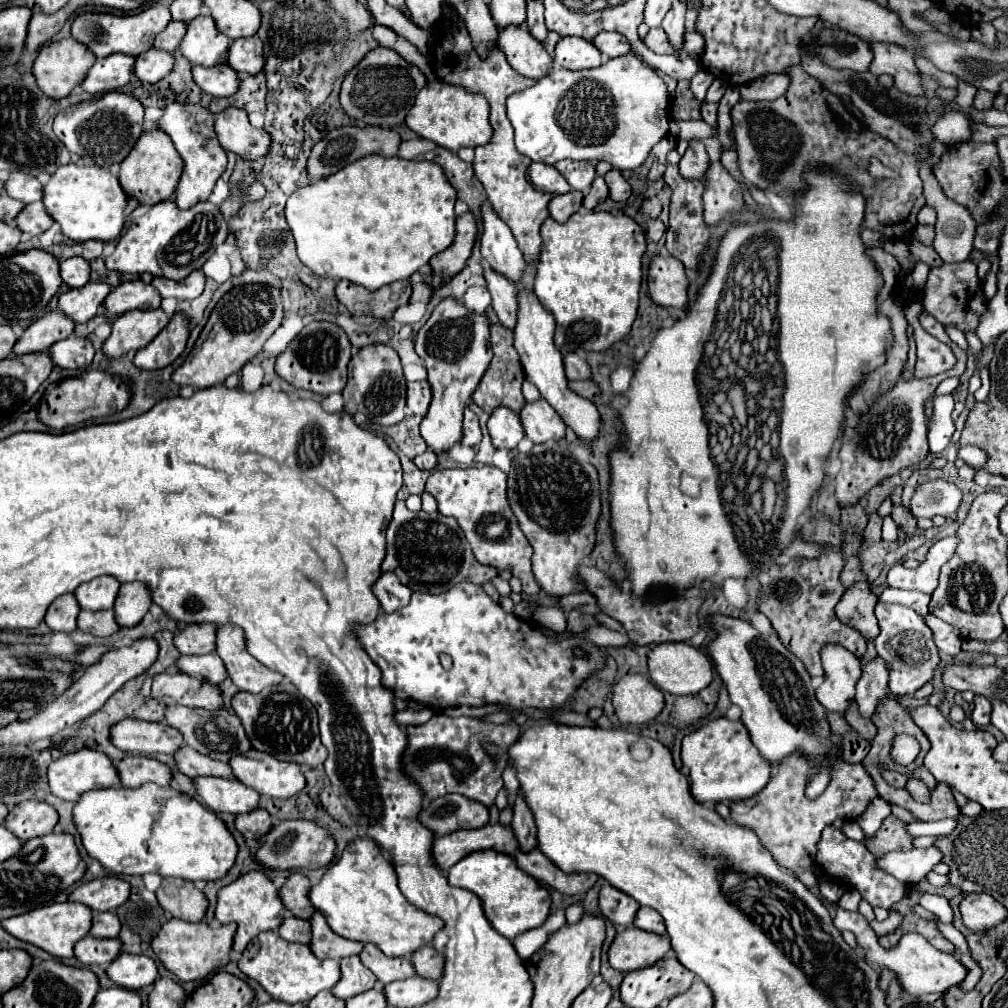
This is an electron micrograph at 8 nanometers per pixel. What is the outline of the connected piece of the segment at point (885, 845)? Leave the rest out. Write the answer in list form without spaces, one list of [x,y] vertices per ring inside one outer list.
[[[892,814],[882,822],[880,830],[868,838],[864,844],[872,852],[874,858],[882,858],[894,850],[910,850],[914,844],[914,836],[908,832],[908,824],[900,822]]]

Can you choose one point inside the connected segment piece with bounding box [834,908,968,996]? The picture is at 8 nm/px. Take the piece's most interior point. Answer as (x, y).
(921, 968)

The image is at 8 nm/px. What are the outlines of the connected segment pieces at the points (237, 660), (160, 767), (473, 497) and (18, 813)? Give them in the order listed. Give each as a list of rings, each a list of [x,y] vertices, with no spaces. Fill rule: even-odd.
[[[218,626],[216,654],[224,660],[230,680],[238,686],[238,690],[258,694],[268,686],[278,686],[282,682],[282,674],[260,664],[246,650],[246,636],[240,626]]]
[[[126,756],[124,760],[118,762],[122,786],[126,788],[140,788],[148,782],[154,782],[158,786],[168,786],[172,782],[172,772],[170,768],[148,756]]]
[[[496,466],[480,468],[452,468],[452,470],[434,470],[426,482],[426,492],[432,494],[438,502],[440,514],[450,514],[458,520],[466,540],[480,564],[490,564],[498,570],[510,570],[522,582],[522,592],[528,598],[536,598],[540,588],[532,578],[532,546],[522,534],[518,518],[512,514],[512,508],[506,498],[506,474]]]
[[[20,802],[6,818],[6,828],[22,842],[46,836],[58,824],[58,812],[46,802]]]

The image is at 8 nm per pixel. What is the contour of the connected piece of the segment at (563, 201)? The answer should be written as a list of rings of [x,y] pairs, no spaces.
[[[570,190],[570,192],[566,192],[566,194],[554,196],[554,198],[550,200],[550,206],[548,206],[550,216],[552,216],[556,222],[564,224],[564,222],[568,222],[568,218],[570,218],[572,214],[576,214],[576,212],[582,208],[582,200],[584,200],[584,194],[578,192],[578,190]]]

